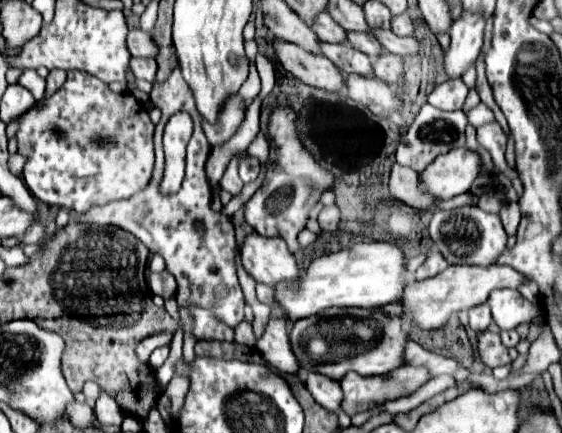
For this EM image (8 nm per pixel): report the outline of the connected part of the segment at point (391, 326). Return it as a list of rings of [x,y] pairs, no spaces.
[[[335,307],[295,321],[289,341],[301,369],[341,381],[341,377],[349,371],[371,377],[401,367],[407,331],[403,331],[399,317],[383,313],[383,309]]]

